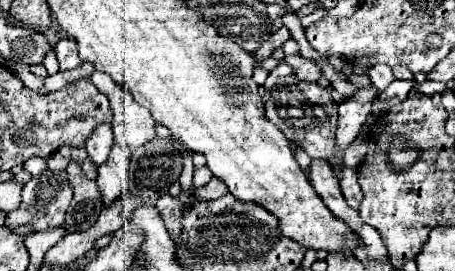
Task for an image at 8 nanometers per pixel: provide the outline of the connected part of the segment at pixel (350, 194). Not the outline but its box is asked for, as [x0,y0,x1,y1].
[340,168,362,210]

